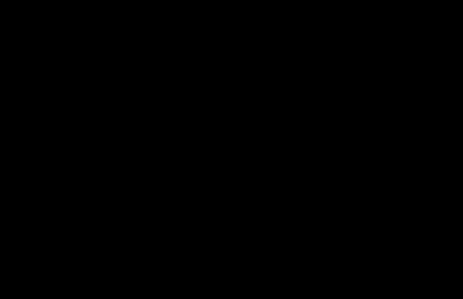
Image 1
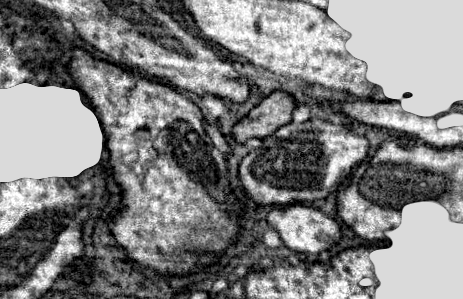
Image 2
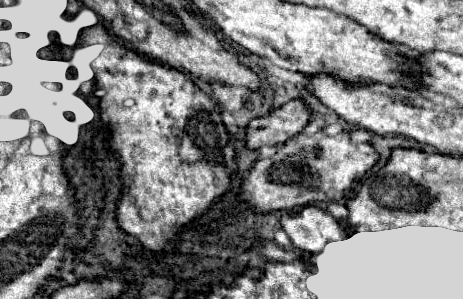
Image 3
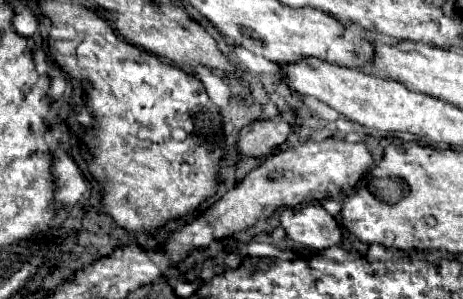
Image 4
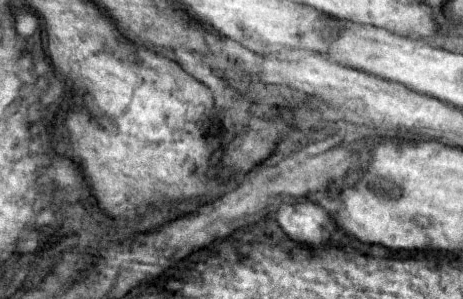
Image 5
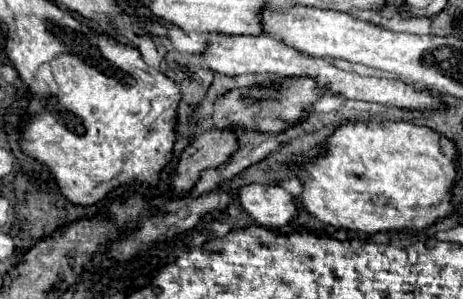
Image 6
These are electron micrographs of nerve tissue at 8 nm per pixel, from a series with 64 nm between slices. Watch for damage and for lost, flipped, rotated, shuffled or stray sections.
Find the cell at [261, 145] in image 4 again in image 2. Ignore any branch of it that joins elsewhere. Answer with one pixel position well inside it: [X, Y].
[274, 112]

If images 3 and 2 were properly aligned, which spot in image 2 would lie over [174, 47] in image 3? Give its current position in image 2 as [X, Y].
[151, 50]

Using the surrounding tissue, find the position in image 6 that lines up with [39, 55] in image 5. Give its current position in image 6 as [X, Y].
[4, 60]

